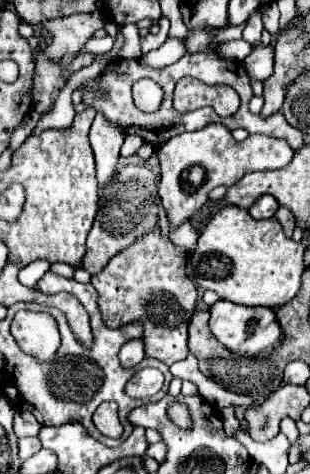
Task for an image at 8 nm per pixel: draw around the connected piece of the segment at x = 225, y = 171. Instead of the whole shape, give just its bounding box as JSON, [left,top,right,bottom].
[157,124,293,224]

